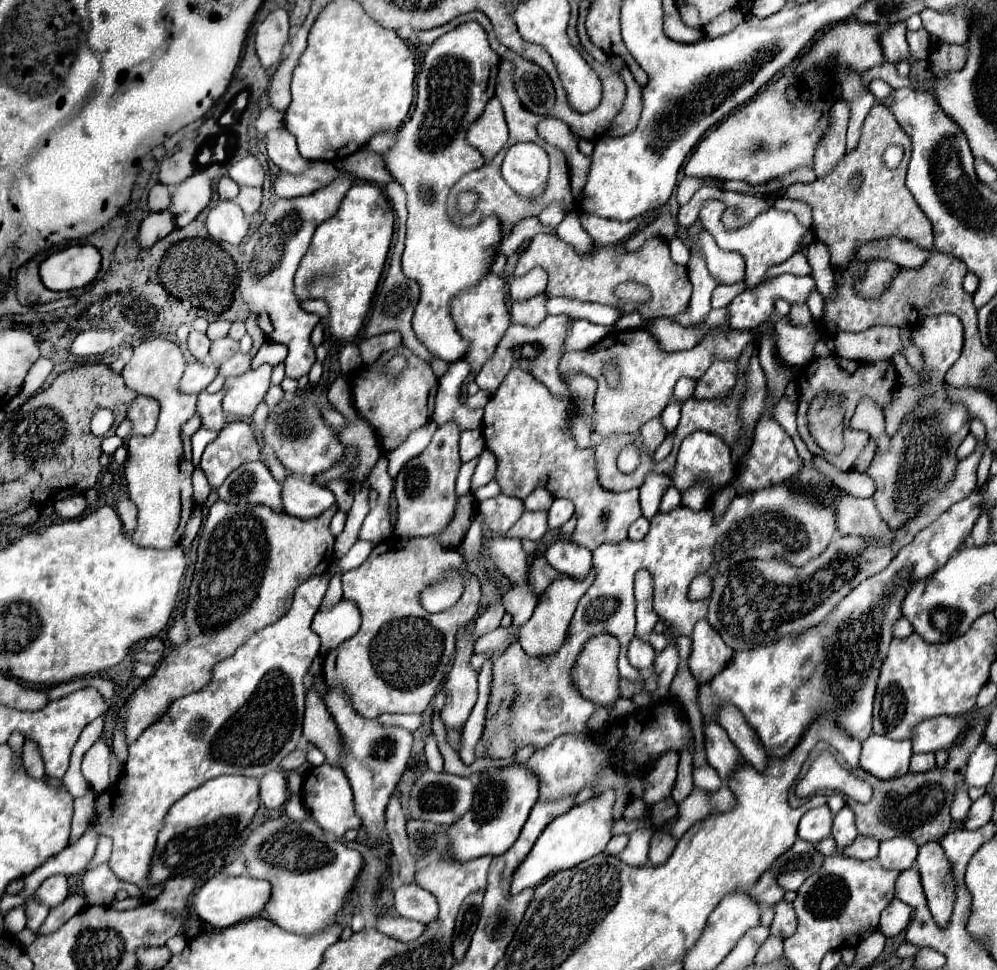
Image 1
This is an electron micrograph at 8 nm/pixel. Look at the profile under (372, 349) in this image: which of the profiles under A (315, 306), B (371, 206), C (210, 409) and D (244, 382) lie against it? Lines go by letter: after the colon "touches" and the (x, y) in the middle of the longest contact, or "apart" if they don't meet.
A: apart
B: touches (359, 352)
C: apart
D: apart

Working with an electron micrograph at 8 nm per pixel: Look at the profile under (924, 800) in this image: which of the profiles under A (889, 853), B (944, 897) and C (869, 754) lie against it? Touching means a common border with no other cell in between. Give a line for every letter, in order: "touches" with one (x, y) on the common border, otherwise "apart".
A: touches (904, 836)
B: touches (929, 842)
C: touches (882, 778)

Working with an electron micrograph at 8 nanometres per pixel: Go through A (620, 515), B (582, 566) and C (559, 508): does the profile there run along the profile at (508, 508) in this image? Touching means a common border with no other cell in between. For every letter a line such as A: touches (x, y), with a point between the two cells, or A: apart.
A: touches (512, 495)
B: apart
C: apart

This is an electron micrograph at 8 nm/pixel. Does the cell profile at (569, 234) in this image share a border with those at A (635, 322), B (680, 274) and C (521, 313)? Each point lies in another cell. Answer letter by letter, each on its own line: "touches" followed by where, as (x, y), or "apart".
A: apart
B: touches (573, 246)
C: apart

